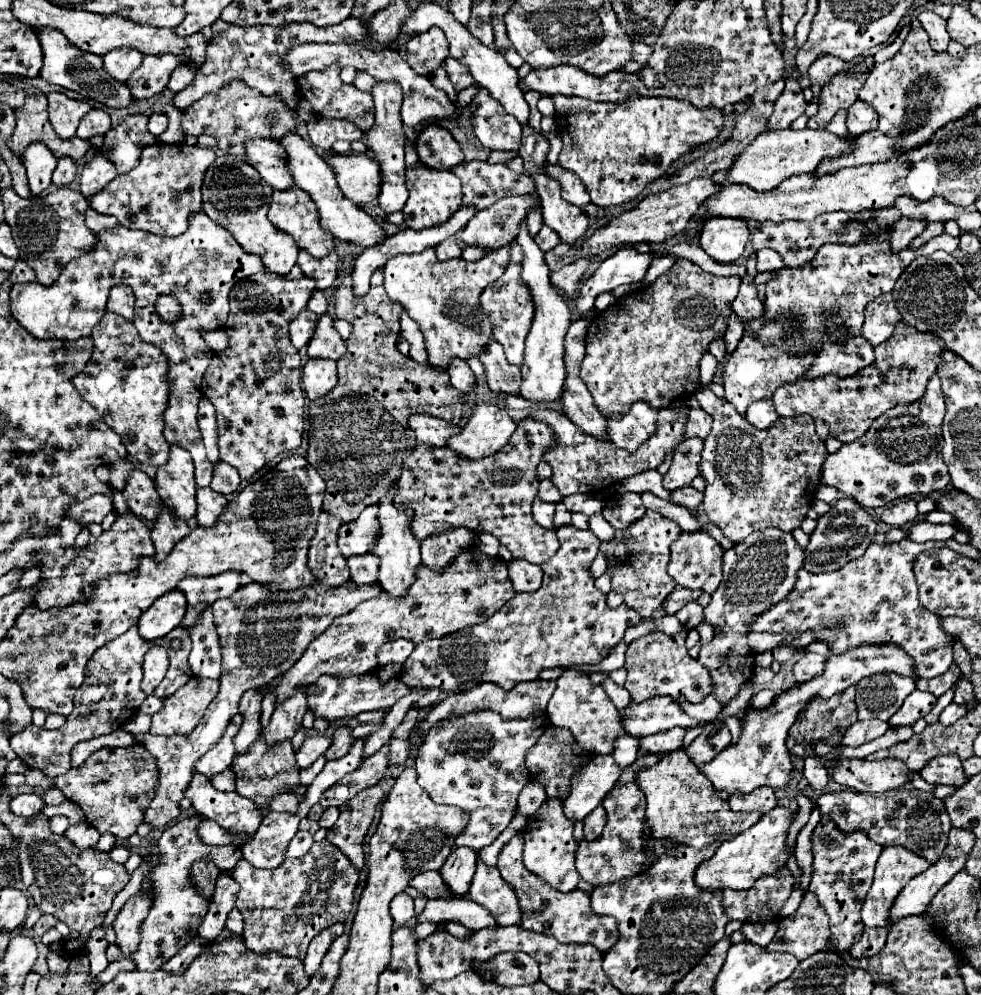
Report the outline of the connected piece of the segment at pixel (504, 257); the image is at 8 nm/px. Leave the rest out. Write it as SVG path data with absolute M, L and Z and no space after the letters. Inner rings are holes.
M432 248L420 254L399 254L390 258L384 266L386 294L410 312L418 322L428 350L428 366L446 370L452 358L468 360L480 356L486 344L494 340L488 314L480 306L480 294L488 284L498 280L508 266L508 248L498 248L478 262L466 262L462 258L440 262Z

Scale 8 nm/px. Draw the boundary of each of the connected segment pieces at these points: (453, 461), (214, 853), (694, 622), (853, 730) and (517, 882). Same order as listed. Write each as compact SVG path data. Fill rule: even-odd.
M524 418L518 422L516 432L496 454L480 460L468 460L458 456L450 448L416 446L404 462L404 472L398 480L398 492L394 496L396 508L412 508L412 534L418 542L432 534L440 534L450 528L468 528L476 534L492 534L502 546L512 552L516 560L528 560L542 564L558 550L558 538L554 530L546 530L532 518L532 502L538 494L536 466L544 454L556 446L556 434L540 420Z
M200 814L184 816L176 824L168 826L158 840L160 864L156 866L156 872L154 872L158 890L154 896L152 910L142 924L140 948L132 954L138 970L148 970L148 972L158 970L180 948L184 948L188 942L192 942L198 936L198 926L202 924L202 920L208 912L210 900L204 900L204 896L196 896L196 888L192 888L192 884L188 884L188 866L194 864L196 860L200 860L202 856L208 856L208 858L214 858L224 870L232 870L234 864L238 864L238 860L242 858L242 852L236 846L204 844L202 838L198 836L198 826L202 820L204 820L204 816L200 816Z
M688 602L682 610L678 610L676 618L680 620L680 624L688 630L696 628L704 618L702 618L702 606L698 602Z
M882 720L856 722L856 724L852 724L852 726L846 730L846 734L844 734L844 738L842 738L842 744L844 744L844 746L860 746L860 744L864 744L864 742L870 742L870 740L882 736L888 728L890 728L890 726L888 726L886 722L882 722Z
M516 834L504 848L500 850L498 856L498 870L502 878L514 888L514 894L520 904L520 928L530 930L530 932L540 932L540 934L550 934L562 944L592 944L600 952L608 952L612 944L618 942L618 924L610 916L610 920L600 920L590 908L590 894L584 890L572 890L568 894L556 892L554 888L548 888L544 880L538 880L538 876L532 876L522 862L522 844L524 838L522 834Z

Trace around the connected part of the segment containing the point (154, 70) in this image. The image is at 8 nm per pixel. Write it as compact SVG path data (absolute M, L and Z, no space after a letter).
M144 56L140 68L136 68L126 80L132 98L146 100L160 94L170 80L170 72L178 64L180 60L176 60L176 56Z

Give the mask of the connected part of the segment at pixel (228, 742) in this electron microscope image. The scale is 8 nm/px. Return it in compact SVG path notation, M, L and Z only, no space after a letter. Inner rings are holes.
M240 714L232 718L232 722L228 724L228 728L226 728L222 740L194 764L194 772L204 774L208 780L212 780L212 776L224 772L226 768L230 768L232 758L234 758L232 738L236 736L238 728L240 728Z

